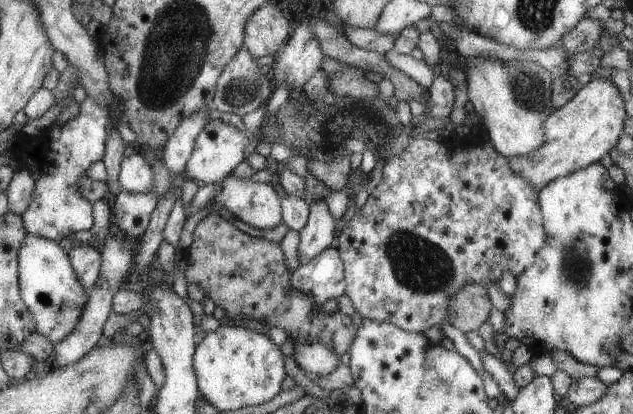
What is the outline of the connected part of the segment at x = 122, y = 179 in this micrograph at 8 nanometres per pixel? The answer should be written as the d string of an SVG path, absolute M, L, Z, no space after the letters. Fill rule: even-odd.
M138 150L130 156L123 157L118 181L123 191L144 193L153 188L153 175L152 162L146 160L143 151Z

